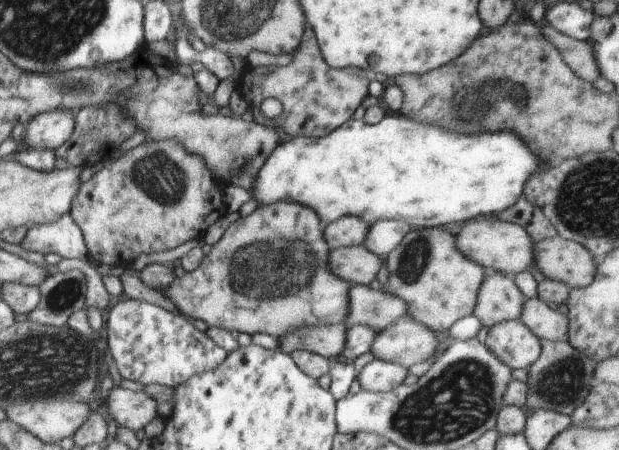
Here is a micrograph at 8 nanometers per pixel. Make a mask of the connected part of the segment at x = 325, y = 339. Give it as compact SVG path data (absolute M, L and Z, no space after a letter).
M345 324L310 326L286 334L278 340L281 343L279 350L285 354L290 355L294 350L306 350L335 359L346 349L348 328Z

